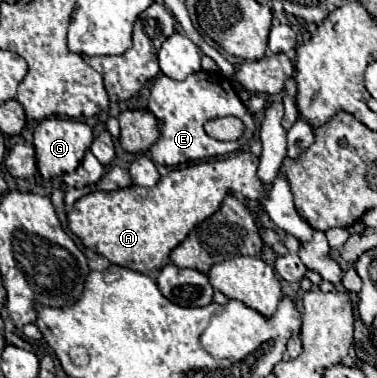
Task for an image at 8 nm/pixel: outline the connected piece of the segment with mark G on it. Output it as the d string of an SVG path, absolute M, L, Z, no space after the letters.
M44 118L34 128L34 152L36 152L36 168L38 176L48 180L66 172L74 172L84 156L84 152L92 144L92 128L84 122L70 120L70 118Z

